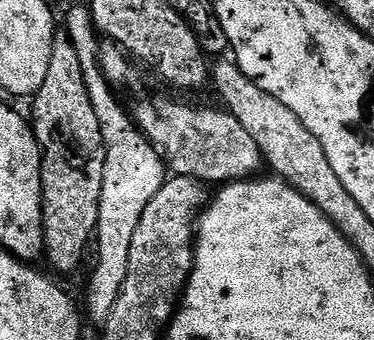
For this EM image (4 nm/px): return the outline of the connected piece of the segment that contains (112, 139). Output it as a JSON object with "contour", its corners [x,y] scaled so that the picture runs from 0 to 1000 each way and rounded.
{"contour":[[[243,188],[227,194],[227,244],[233,247],[233,271],[243,282],[243,306],[254,318],[254,341],[265,341],[265,376],[275,376],[275,412],[281,415],[281,491],[275,494],[275,565],[265,588],[265,647],[259,650],[259,682],[254,691],[254,735],[259,724],[259,797],[238,818],[238,844],[227,853],[227,900],[238,909],[238,924],[251,950],[278,953],[286,929],[297,929],[297,906],[307,906],[307,882],[318,882],[318,859],[329,847],[329,824],[340,824],[340,753],[350,753],[350,703],[361,697],[361,671],[372,671],[372,635],[382,635],[382,612],[393,612],[393,600],[404,600],[404,588],[414,588],[414,565],[425,565],[425,553],[436,553],[436,541],[447,532],[447,491],[441,471],[430,453],[388,406],[388,391],[369,376],[366,362],[356,356],[348,326],[332,324],[313,303],[305,256],[281,232],[281,215],[273,212],[267,191]]]}

